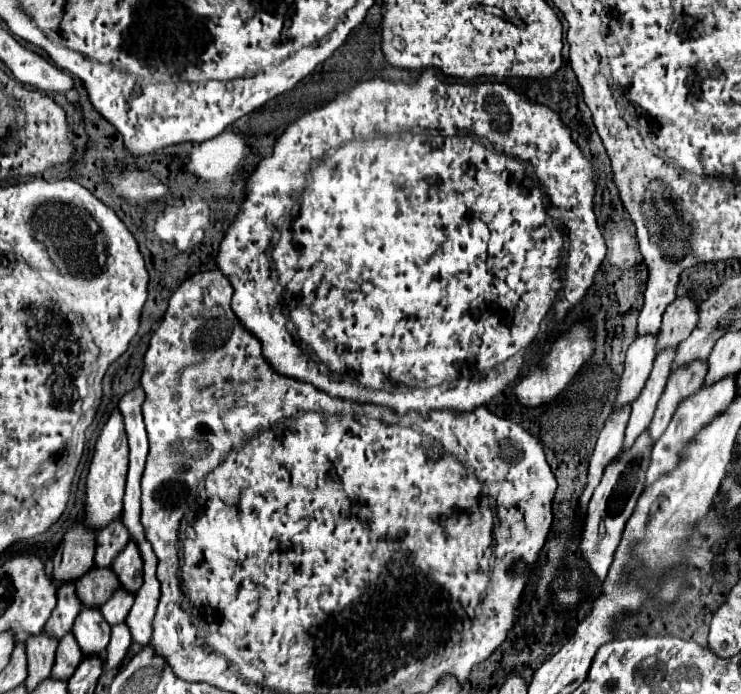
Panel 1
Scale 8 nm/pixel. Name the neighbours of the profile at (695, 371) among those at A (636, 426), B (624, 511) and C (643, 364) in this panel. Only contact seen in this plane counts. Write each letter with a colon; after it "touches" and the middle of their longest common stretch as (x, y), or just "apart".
A: touches (659, 399)
B: touches (650, 434)
C: apart

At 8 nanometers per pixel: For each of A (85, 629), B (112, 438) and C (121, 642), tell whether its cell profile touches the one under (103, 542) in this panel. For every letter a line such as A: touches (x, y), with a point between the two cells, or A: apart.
A: apart
B: touches (109, 523)
C: apart

